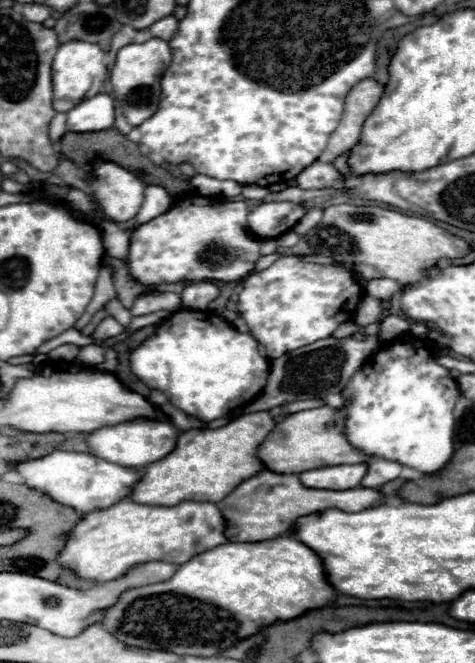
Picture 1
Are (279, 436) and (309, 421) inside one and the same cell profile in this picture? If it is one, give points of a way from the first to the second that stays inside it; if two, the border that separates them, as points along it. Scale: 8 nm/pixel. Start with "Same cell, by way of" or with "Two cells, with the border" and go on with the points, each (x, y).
Same cell, by way of (294, 423)

